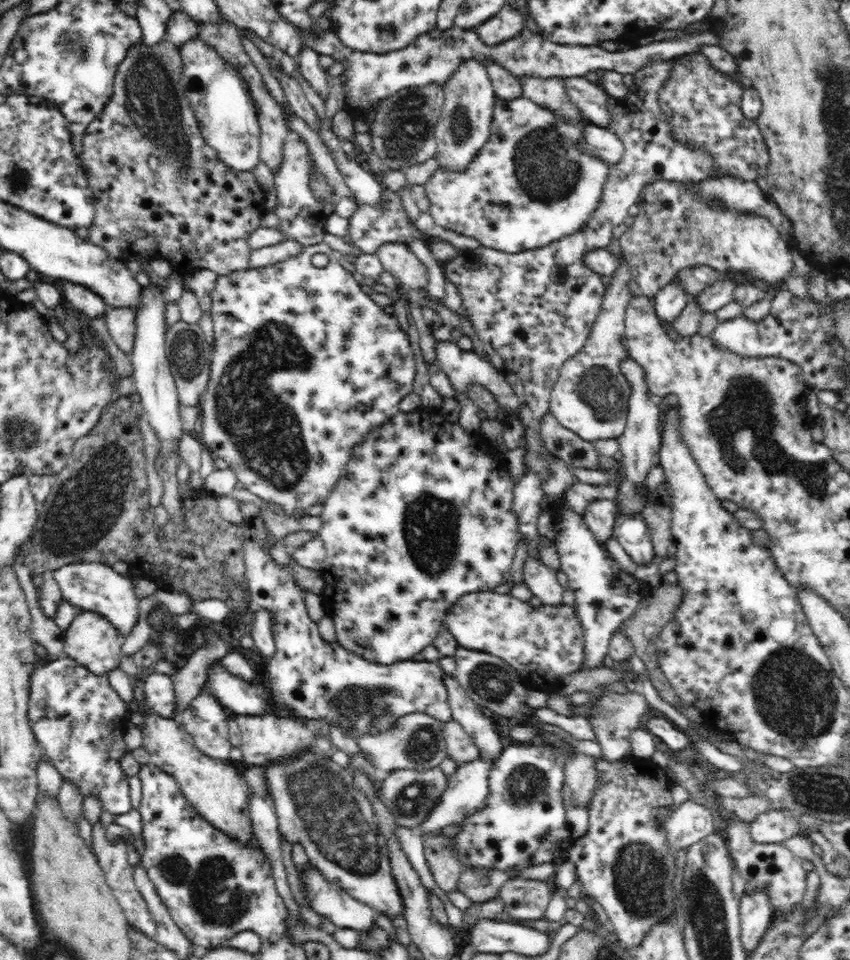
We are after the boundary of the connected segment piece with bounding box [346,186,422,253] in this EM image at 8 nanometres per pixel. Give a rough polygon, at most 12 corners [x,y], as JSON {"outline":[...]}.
{"outline":[[384,186],[379,205],[360,205],[346,240],[362,253],[412,242],[398,191]]}

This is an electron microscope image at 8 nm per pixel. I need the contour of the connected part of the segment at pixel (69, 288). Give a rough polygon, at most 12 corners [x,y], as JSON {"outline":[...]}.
{"outline":[[64,281],[65,304],[92,319],[106,316],[102,297]]}

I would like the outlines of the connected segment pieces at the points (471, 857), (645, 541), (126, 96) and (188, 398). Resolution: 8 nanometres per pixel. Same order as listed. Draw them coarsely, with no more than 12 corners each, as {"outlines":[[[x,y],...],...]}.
{"outlines":[[[511,744],[486,806],[447,838],[466,868],[554,863],[571,845],[573,753]],[[641,513],[618,514],[613,536],[636,564],[656,556]],[[166,38],[132,45],[79,156],[89,241],[246,270],[254,174],[204,140]],[[199,324],[168,329],[179,405],[198,408],[208,390],[211,345]]]}

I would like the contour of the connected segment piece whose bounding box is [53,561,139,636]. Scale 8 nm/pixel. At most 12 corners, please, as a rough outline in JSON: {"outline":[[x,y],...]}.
{"outline":[[100,562],[53,570],[63,599],[127,636],[138,622],[130,577]]}

